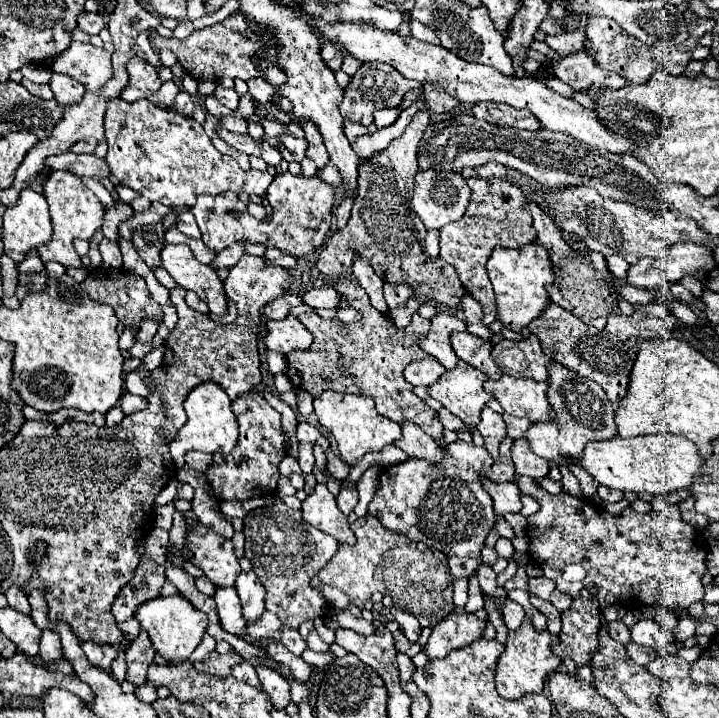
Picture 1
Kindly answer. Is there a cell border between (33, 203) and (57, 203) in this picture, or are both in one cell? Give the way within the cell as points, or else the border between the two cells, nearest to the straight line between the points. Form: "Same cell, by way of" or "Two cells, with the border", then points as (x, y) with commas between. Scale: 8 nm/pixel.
Two cells, with the border (36, 248), (44, 245), (44, 243), (48, 243), (52, 238), (50, 212), (43, 194)

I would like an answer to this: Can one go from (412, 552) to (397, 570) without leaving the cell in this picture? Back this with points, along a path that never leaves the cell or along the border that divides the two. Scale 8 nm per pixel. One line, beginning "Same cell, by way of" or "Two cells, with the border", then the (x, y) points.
Same cell, by way of (403, 562)

